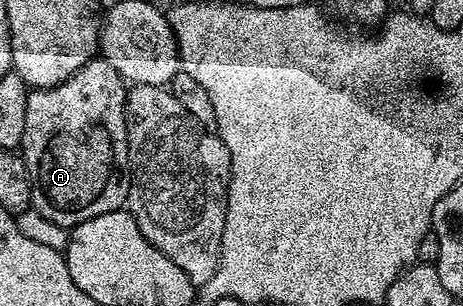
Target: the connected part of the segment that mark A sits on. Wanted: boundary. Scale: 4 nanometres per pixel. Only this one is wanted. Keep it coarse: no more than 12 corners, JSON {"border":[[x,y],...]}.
{"border":[[104,58],[29,89],[32,206],[71,228],[128,200],[128,86]]}

